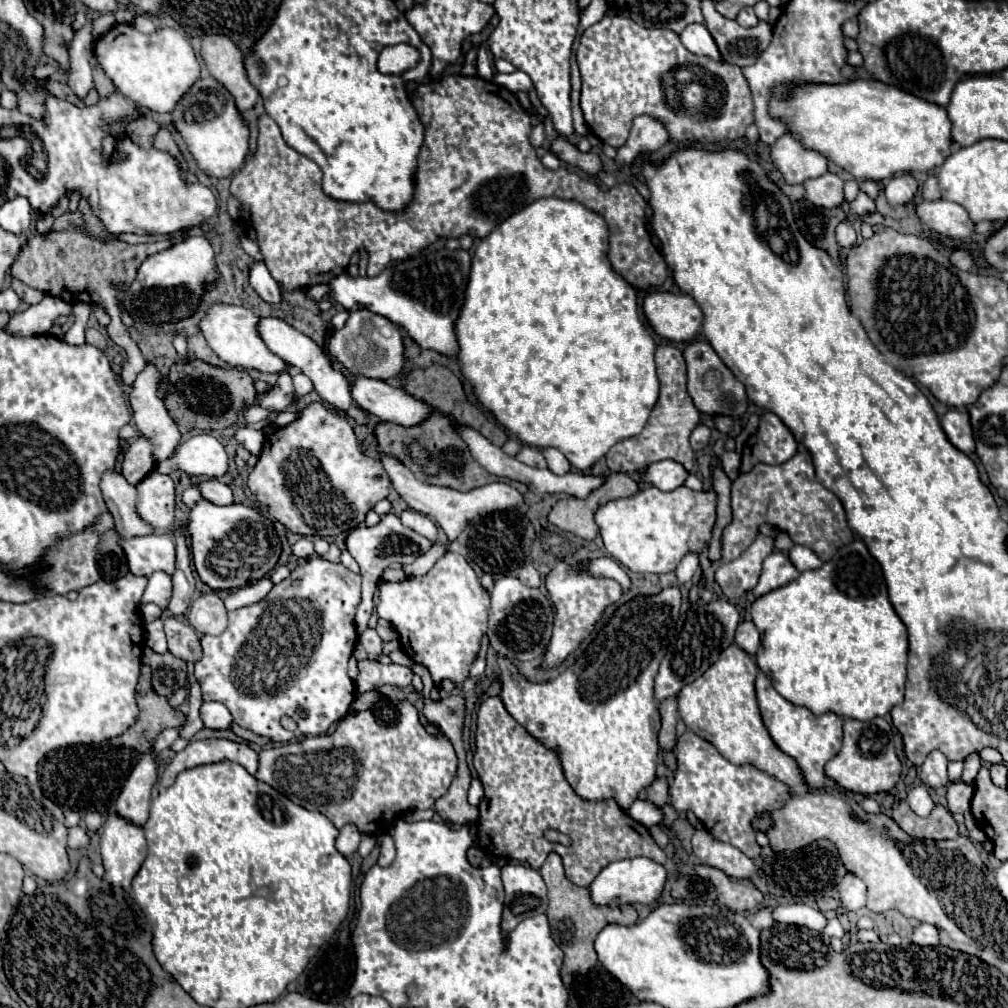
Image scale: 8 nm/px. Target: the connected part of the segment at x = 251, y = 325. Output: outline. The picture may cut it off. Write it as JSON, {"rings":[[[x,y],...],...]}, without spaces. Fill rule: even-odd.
{"rings":[[[217,304],[217,306],[209,308],[205,320],[201,322],[201,332],[207,338],[213,352],[227,364],[241,366],[241,368],[255,368],[265,374],[279,374],[289,364],[285,364],[285,360],[281,360],[281,356],[273,356],[273,352],[269,352],[269,348],[265,348],[265,342],[261,340],[261,334],[257,332],[257,320],[259,320],[259,316],[255,312],[251,312],[249,308]]]}

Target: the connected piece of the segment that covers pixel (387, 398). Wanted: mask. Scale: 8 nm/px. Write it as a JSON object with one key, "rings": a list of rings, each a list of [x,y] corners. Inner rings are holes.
{"rings":[[[329,356],[329,362],[333,364],[333,368],[337,368],[337,370],[349,380],[353,402],[355,402],[359,408],[363,408],[365,412],[373,414],[375,418],[385,420],[385,422],[395,422],[395,424],[401,424],[401,426],[415,426],[415,424],[419,424],[421,420],[425,420],[425,418],[429,416],[431,408],[429,408],[425,402],[419,402],[419,400],[415,400],[413,396],[405,394],[403,390],[393,388],[393,386],[385,384],[383,380],[365,378],[365,376],[355,376],[355,374],[351,374],[339,360],[333,360],[331,356]]]}

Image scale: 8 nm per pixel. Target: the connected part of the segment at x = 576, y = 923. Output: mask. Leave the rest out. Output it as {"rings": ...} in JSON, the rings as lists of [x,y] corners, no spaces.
{"rings":[[[551,852],[541,866],[541,876],[549,888],[549,908],[547,908],[547,918],[551,926],[553,940],[565,954],[565,962],[561,968],[561,978],[565,986],[571,986],[577,974],[587,974],[595,964],[597,964],[597,952],[593,948],[593,940],[597,938],[597,932],[605,928],[605,924],[635,924],[637,922],[637,912],[633,906],[619,906],[619,908],[607,908],[607,906],[595,906],[589,900],[589,890],[575,886],[569,882],[563,874],[563,864],[559,854]]]}

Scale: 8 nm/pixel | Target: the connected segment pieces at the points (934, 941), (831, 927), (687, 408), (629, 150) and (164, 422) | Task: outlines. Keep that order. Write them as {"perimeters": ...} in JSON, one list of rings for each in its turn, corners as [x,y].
{"perimeters":[[[[921,924],[913,930],[911,940],[919,946],[937,946],[939,944],[939,932],[935,926],[931,924]]],[[[831,916],[831,918],[829,918],[829,924],[827,924],[827,928],[825,928],[823,934],[825,934],[825,936],[843,938],[843,936],[845,936],[845,928],[843,928],[843,924],[841,924],[835,916]]],[[[661,344],[655,352],[655,362],[657,362],[657,376],[659,376],[659,384],[661,384],[659,400],[657,400],[643,432],[633,438],[625,438],[625,440],[617,442],[607,452],[607,466],[611,468],[611,472],[625,472],[625,474],[641,472],[647,464],[659,462],[665,458],[679,462],[681,466],[685,466],[685,470],[693,468],[695,454],[689,446],[689,434],[699,424],[699,412],[693,406],[693,400],[685,388],[685,384],[687,384],[685,358],[683,358],[681,350],[675,348],[673,344]]],[[[647,114],[637,116],[633,120],[633,128],[627,142],[617,150],[617,162],[629,164],[641,154],[657,152],[667,142],[669,142],[669,132],[661,120]]],[[[147,362],[147,366],[143,368],[143,372],[135,378],[133,386],[131,386],[131,394],[129,394],[129,404],[131,404],[131,410],[133,410],[133,420],[135,420],[135,426],[137,430],[141,432],[141,436],[149,438],[155,446],[155,460],[165,460],[171,456],[171,452],[175,450],[175,446],[179,444],[179,430],[173,422],[173,418],[169,416],[167,408],[165,408],[165,402],[157,396],[157,390],[159,390],[159,382],[161,382],[161,372],[157,370],[155,364]]]]}

